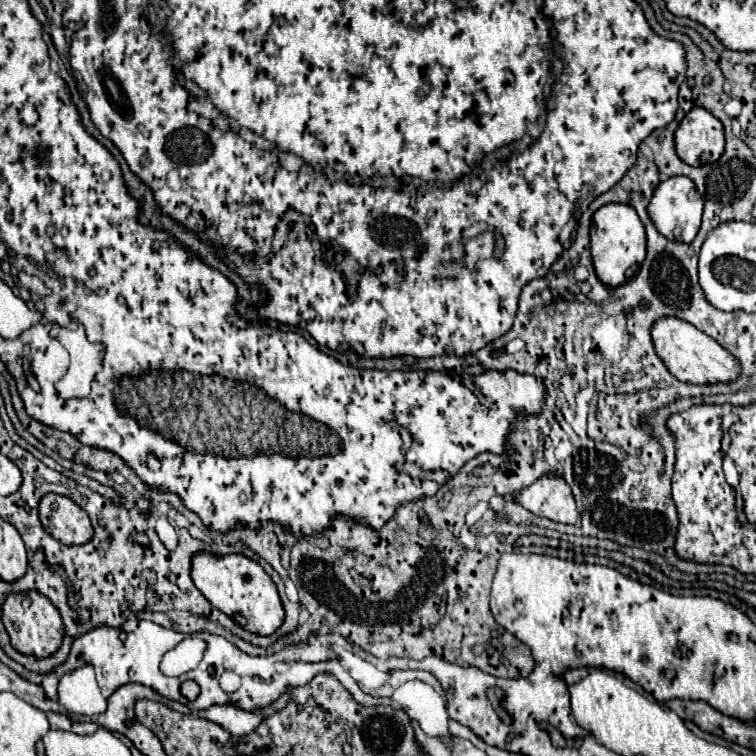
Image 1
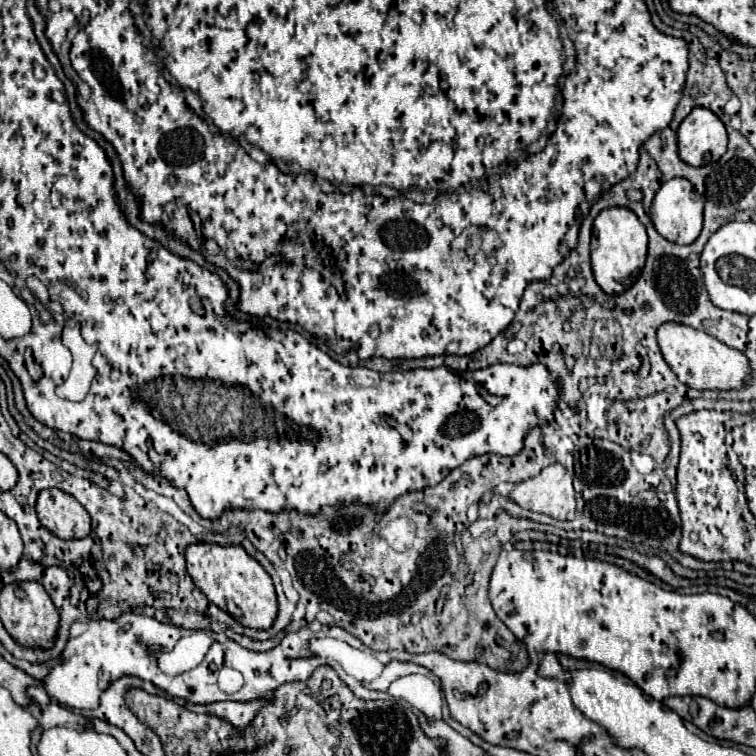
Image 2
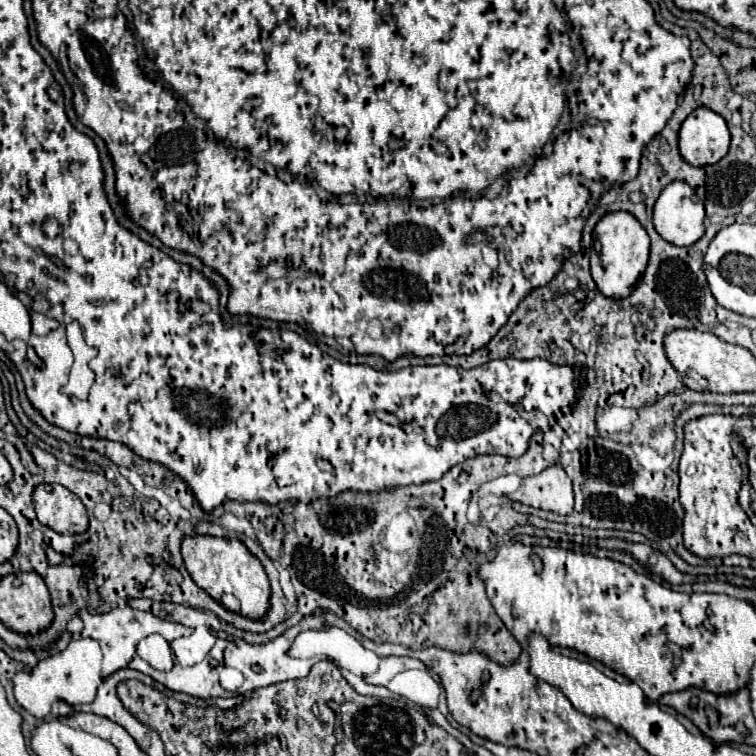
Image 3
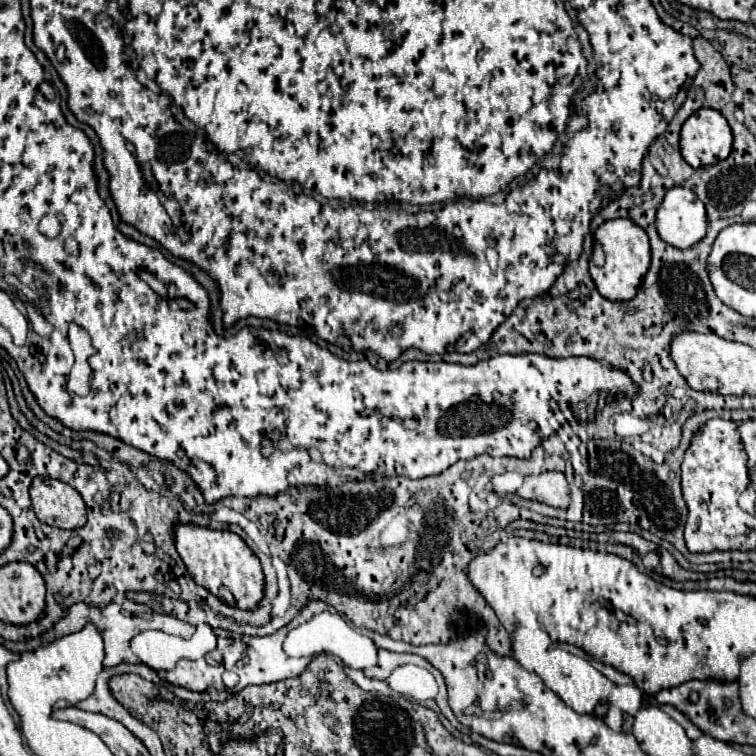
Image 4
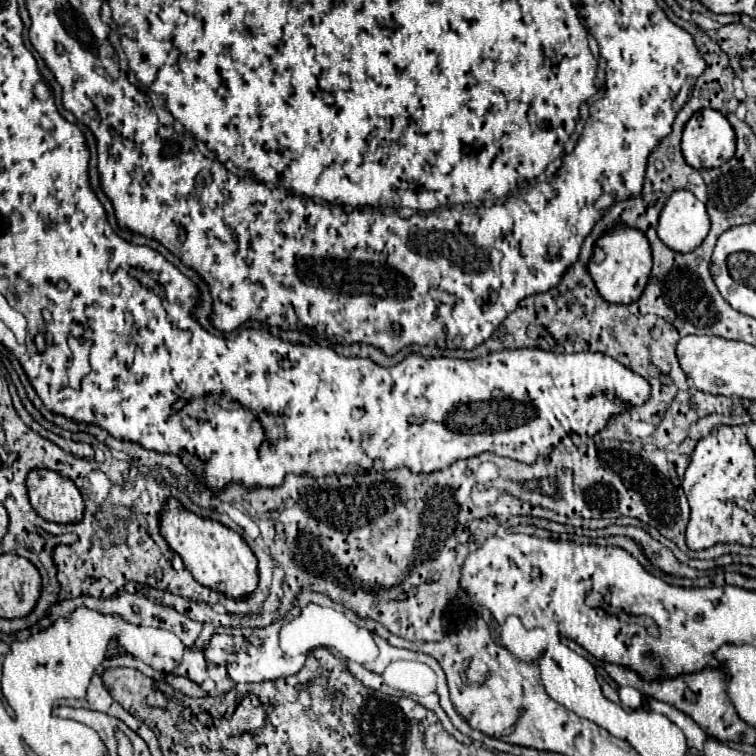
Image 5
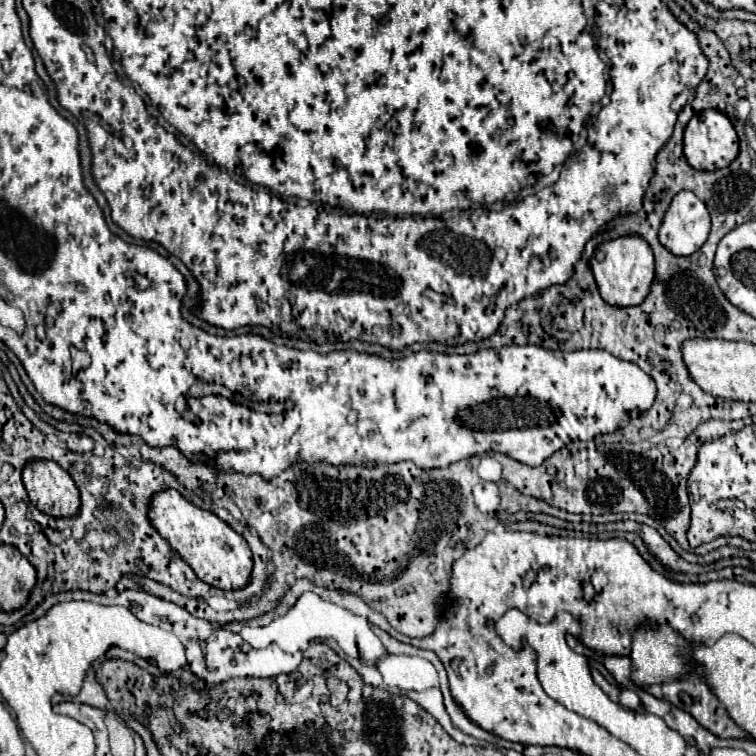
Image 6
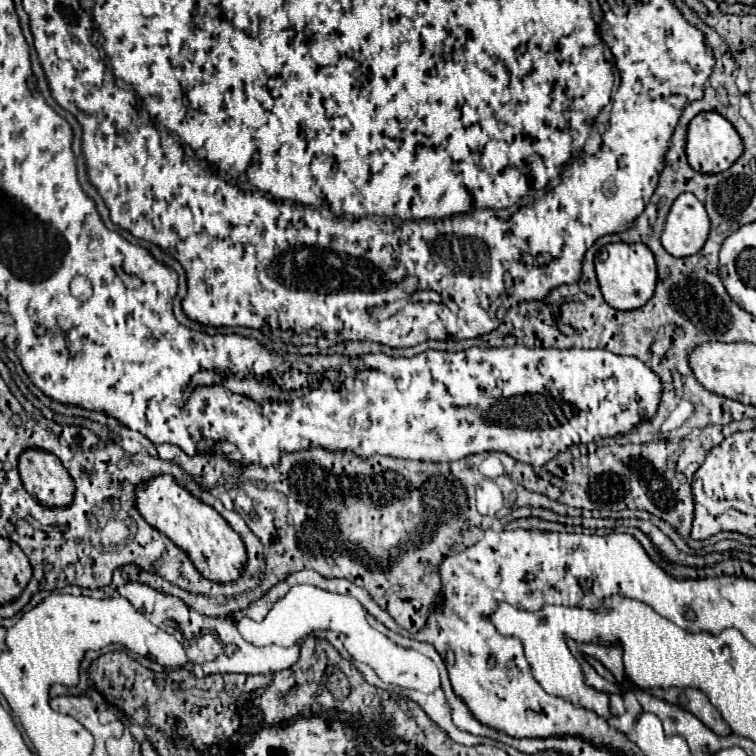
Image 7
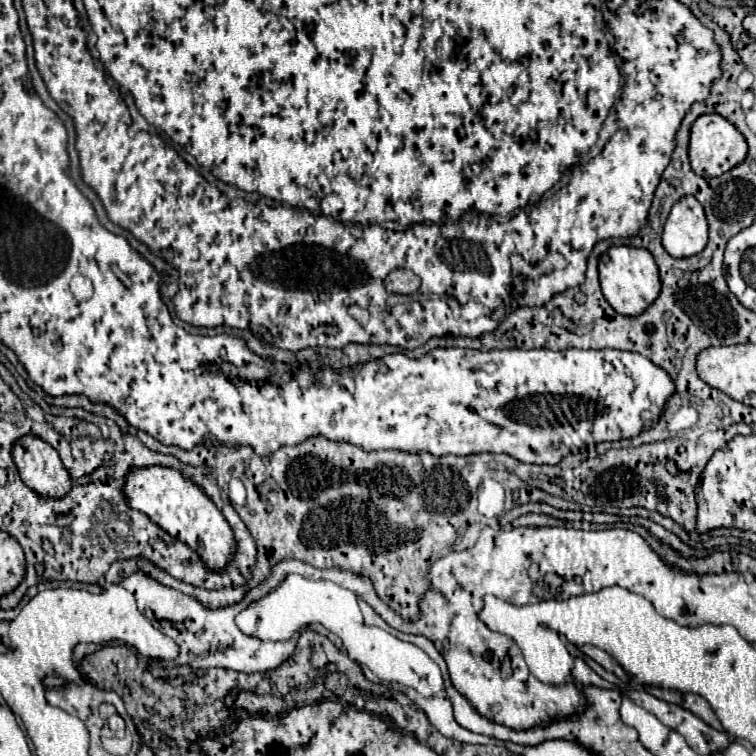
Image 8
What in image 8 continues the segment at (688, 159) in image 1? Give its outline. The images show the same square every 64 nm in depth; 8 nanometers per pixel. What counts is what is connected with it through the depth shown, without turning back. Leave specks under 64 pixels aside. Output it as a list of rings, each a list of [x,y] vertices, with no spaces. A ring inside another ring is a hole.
[[[704,114],[692,124],[688,154],[690,154],[692,170],[698,176],[716,178],[716,176],[722,176],[724,172],[732,170],[734,166],[738,166],[746,160],[748,144],[746,144],[746,138],[742,136],[742,132],[732,122],[728,122],[720,114]]]

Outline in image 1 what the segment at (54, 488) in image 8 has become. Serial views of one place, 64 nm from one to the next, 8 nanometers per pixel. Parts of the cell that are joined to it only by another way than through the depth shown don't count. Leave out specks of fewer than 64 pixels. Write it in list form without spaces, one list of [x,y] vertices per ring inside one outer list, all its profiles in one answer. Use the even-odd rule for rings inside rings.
[[[50,492],[40,500],[38,510],[46,532],[62,544],[84,544],[92,538],[88,514],[68,496]]]

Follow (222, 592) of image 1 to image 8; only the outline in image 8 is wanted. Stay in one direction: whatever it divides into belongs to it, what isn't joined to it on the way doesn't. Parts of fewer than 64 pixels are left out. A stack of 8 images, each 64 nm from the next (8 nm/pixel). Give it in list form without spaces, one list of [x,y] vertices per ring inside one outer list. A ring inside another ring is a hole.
[[[132,466],[124,476],[122,492],[130,508],[148,514],[150,520],[164,528],[170,536],[184,540],[200,554],[208,568],[220,570],[232,558],[236,546],[228,522],[218,506],[194,484],[194,480],[186,478],[180,470],[166,466]]]

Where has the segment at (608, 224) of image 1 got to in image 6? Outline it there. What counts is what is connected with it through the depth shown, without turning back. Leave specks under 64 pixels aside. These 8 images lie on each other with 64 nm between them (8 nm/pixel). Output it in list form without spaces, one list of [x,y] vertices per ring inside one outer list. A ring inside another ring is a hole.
[[[624,236],[610,242],[604,242],[600,250],[606,254],[604,262],[594,262],[592,272],[596,278],[596,284],[600,288],[602,298],[618,308],[638,306],[646,300],[650,294],[650,286],[654,280],[654,256],[646,240],[640,236]]]

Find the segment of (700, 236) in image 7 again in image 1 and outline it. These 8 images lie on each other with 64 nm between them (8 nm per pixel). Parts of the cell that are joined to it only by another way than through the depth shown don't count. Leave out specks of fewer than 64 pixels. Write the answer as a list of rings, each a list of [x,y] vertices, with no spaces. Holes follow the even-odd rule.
[[[672,176],[658,184],[658,188],[648,204],[648,216],[662,236],[666,236],[668,240],[674,240],[674,242],[690,244],[700,230],[702,196],[696,192],[696,186],[688,176]]]

